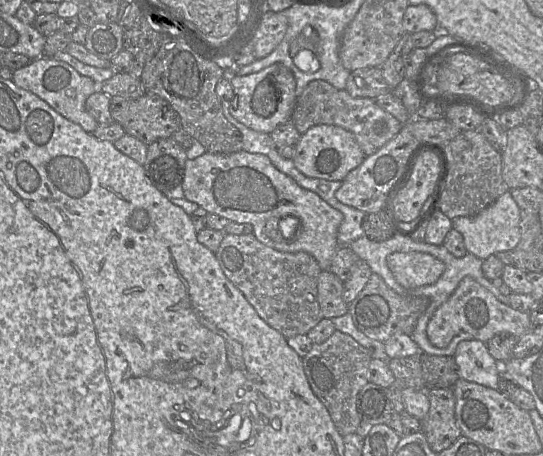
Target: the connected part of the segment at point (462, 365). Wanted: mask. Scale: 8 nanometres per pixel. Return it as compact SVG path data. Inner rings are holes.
M475 339L460 342L454 360L459 378L498 389L501 364L489 354L486 343Z

